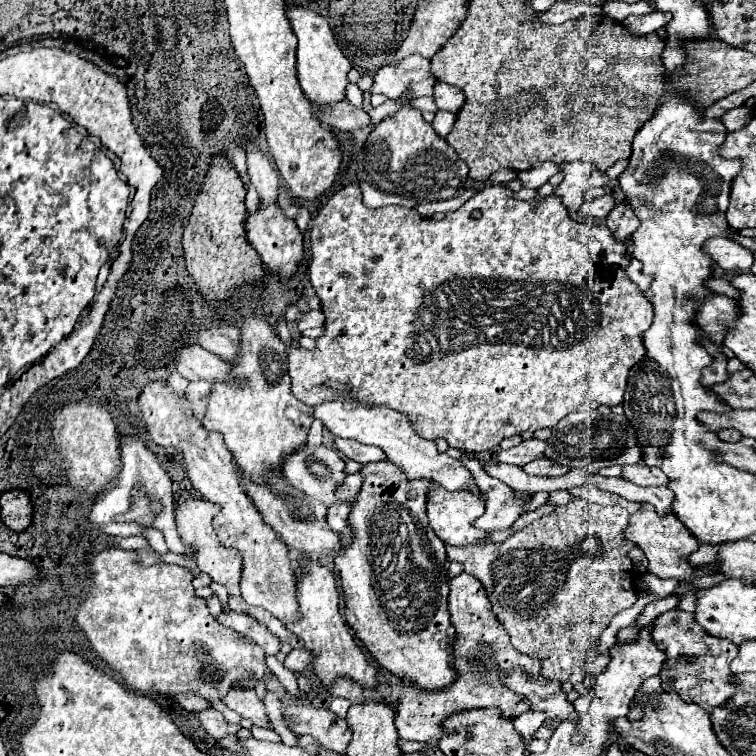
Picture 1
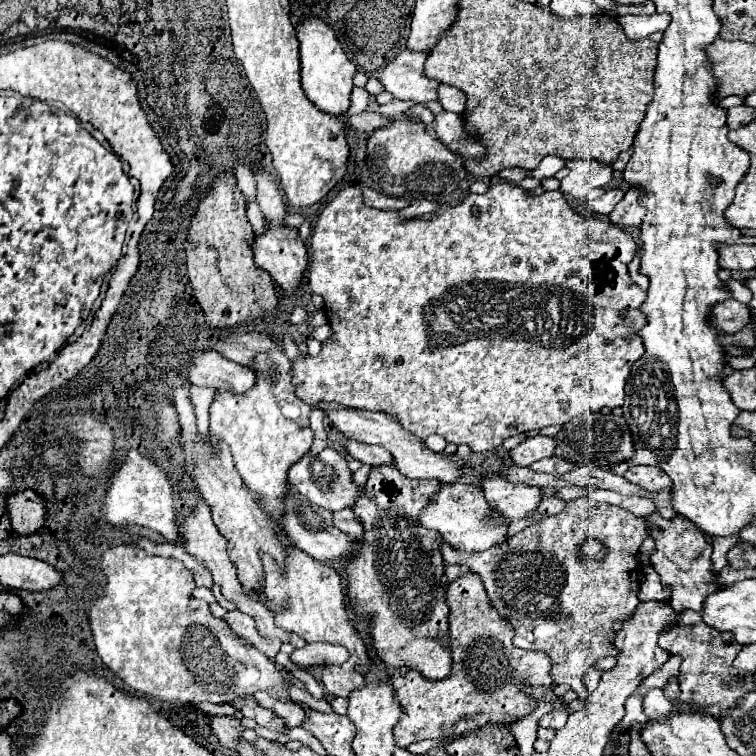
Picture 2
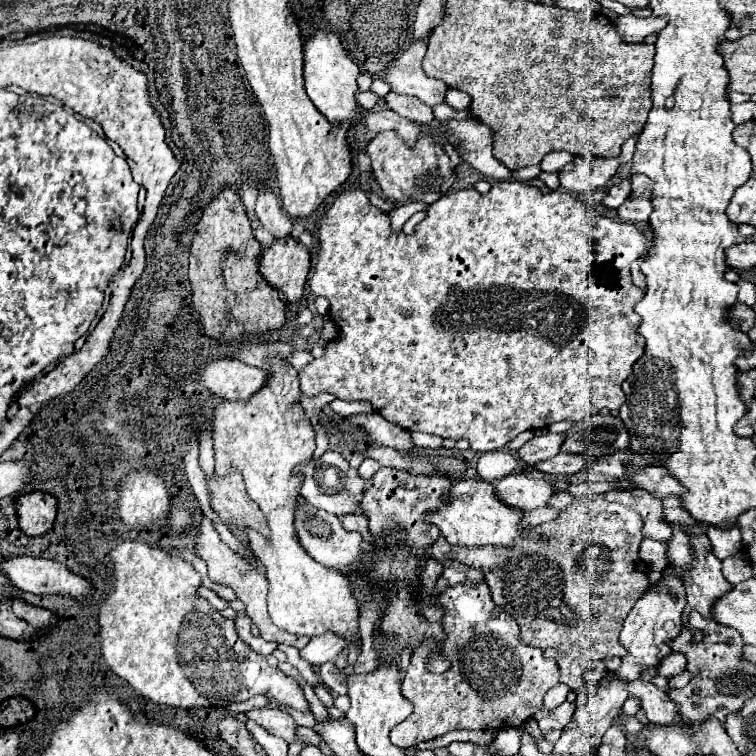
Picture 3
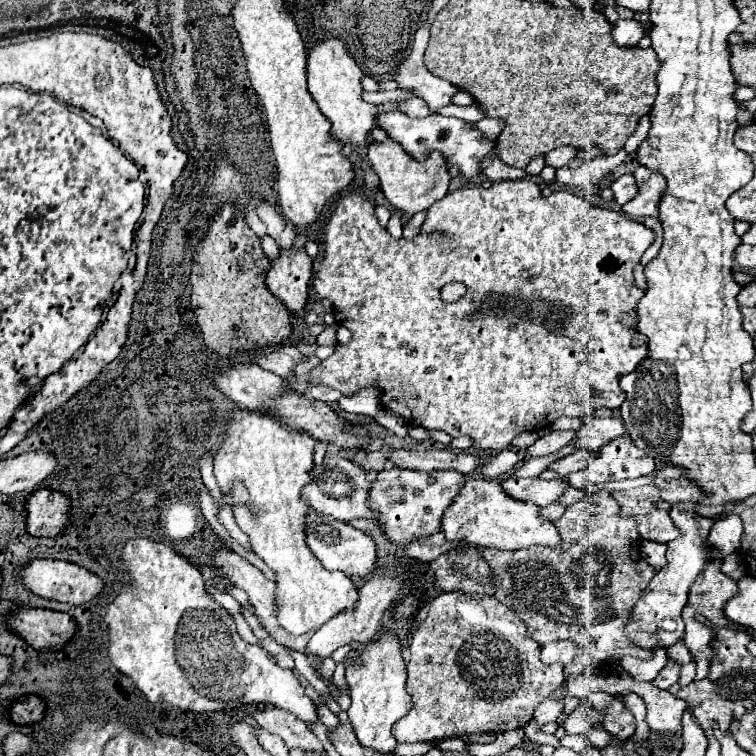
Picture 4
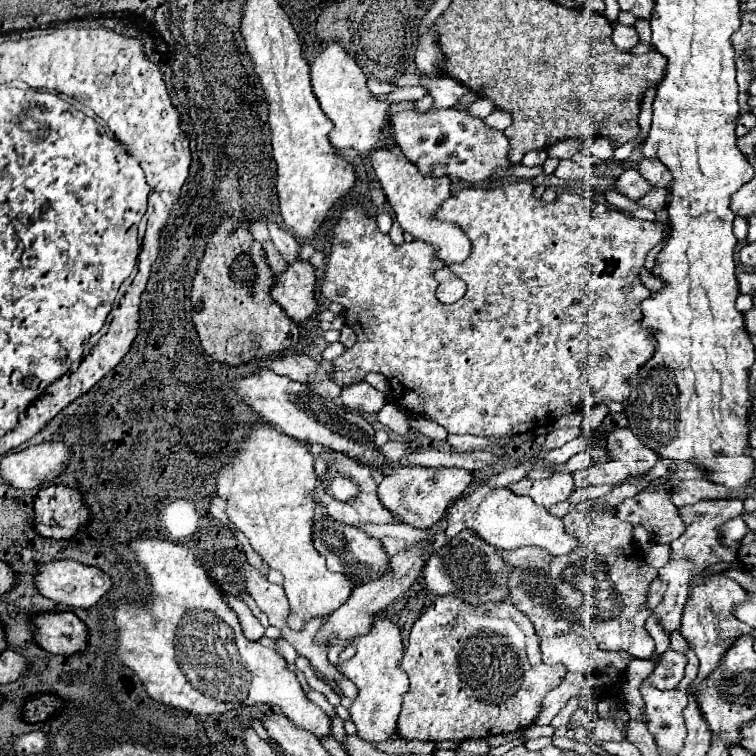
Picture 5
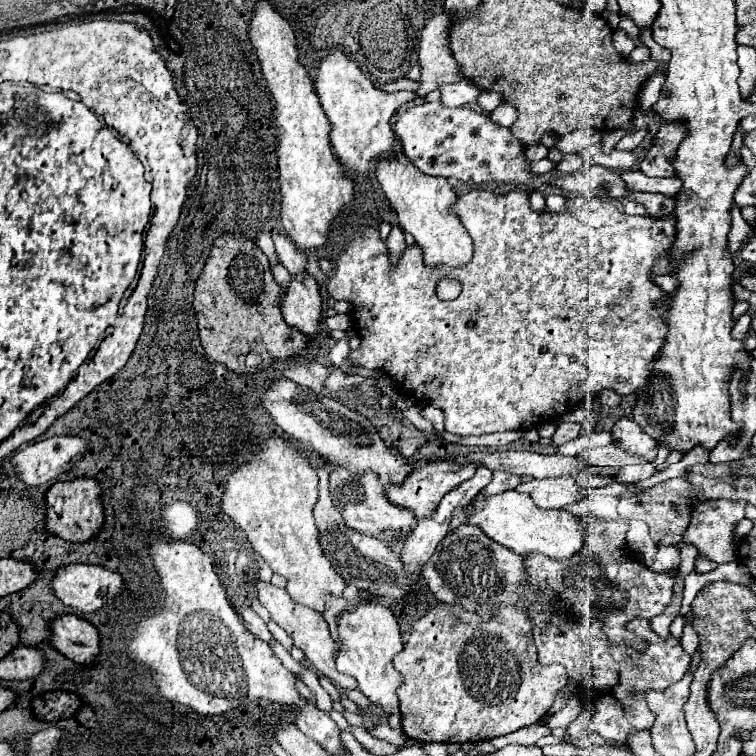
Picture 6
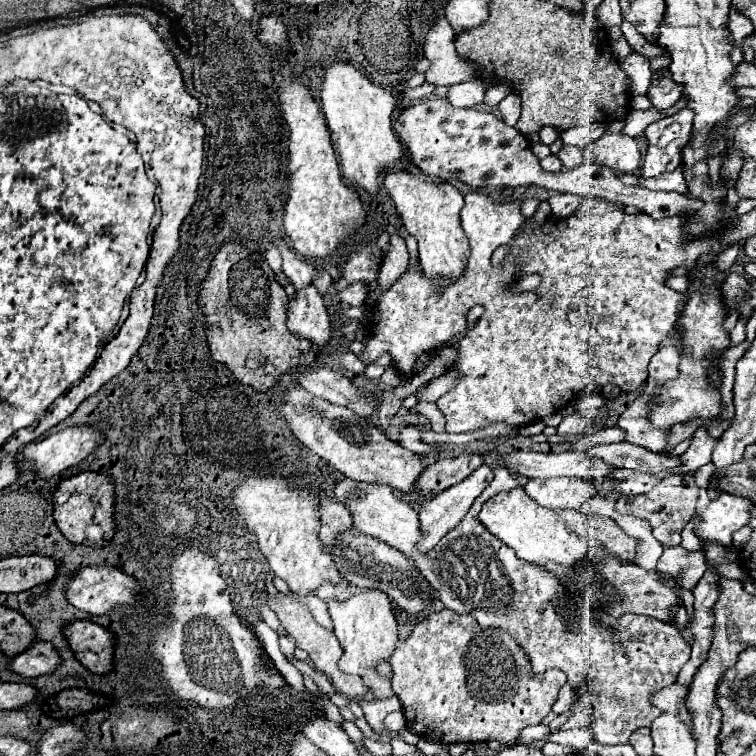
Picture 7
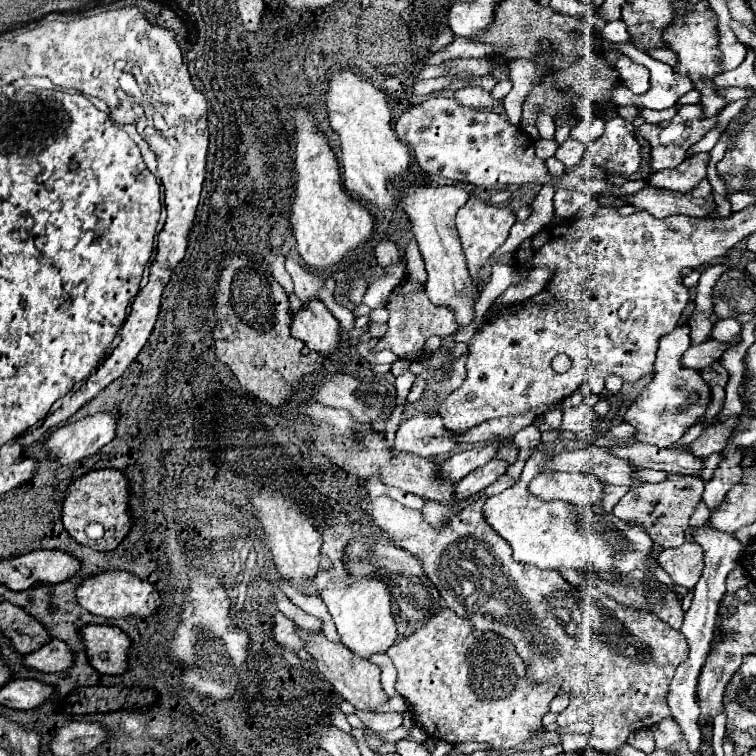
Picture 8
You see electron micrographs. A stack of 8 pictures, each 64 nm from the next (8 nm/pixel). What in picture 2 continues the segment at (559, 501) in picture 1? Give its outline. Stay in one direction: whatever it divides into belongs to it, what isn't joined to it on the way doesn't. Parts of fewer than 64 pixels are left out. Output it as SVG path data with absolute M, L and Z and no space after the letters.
M567 486L558 490L555 496L568 502L576 499L577 495L583 495L584 493L585 493L585 488L577 486Z

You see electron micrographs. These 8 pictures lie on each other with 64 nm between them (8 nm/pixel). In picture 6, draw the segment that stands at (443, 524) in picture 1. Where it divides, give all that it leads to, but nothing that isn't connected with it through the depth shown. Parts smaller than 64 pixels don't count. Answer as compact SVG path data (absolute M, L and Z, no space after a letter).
M506 490L488 498L478 494L468 508L454 510L450 532L454 532L460 524L478 526L488 538L516 554L540 552L554 560L564 560L580 552L580 548L584 546L584 532L576 516L572 516L566 510L542 510L534 504L530 496L524 496L516 490Z

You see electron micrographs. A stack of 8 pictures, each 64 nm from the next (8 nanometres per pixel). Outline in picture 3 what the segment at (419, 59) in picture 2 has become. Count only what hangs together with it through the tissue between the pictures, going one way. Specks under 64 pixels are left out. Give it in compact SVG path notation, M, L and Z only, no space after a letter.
M426 42L408 46L408 50L404 50L402 56L392 62L384 80L396 94L414 96L428 106L436 106L444 102L444 88L448 86L424 74L422 70L424 54L426 54Z

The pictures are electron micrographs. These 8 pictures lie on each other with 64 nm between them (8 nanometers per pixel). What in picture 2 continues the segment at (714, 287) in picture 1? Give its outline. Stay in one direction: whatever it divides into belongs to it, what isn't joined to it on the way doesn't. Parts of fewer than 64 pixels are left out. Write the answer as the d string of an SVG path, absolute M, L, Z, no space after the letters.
M728 280L728 282L724 282L724 288L730 292L730 296L732 296L734 300L740 300L740 302L748 304L750 292L748 292L748 288L742 286L742 282L738 282L738 280Z

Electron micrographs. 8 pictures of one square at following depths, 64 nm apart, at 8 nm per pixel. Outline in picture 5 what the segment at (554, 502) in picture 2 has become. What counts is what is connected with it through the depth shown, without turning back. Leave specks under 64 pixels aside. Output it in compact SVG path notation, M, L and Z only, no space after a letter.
M603 485L595 487L587 487L587 488L575 488L568 501L573 503L580 503L589 499L598 498L605 496L613 490L613 486L611 485Z

